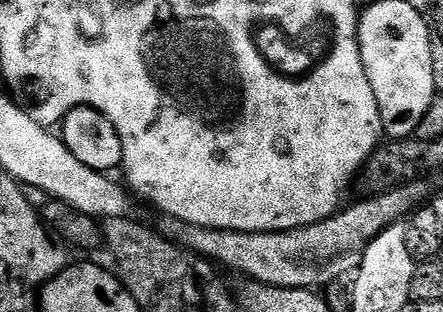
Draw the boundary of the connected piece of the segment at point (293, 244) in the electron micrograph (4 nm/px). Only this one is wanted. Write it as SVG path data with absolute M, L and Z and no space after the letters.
M413 181L391 192L365 197L362 203L353 203L350 207L348 204L322 223L296 227L293 231L224 231L168 217L160 220L159 231L185 250L222 268L230 267L254 283L265 283L269 287L325 289L321 287L344 275L352 276L361 266L367 245L394 223L402 222L422 202L420 199L424 195L424 185Z

